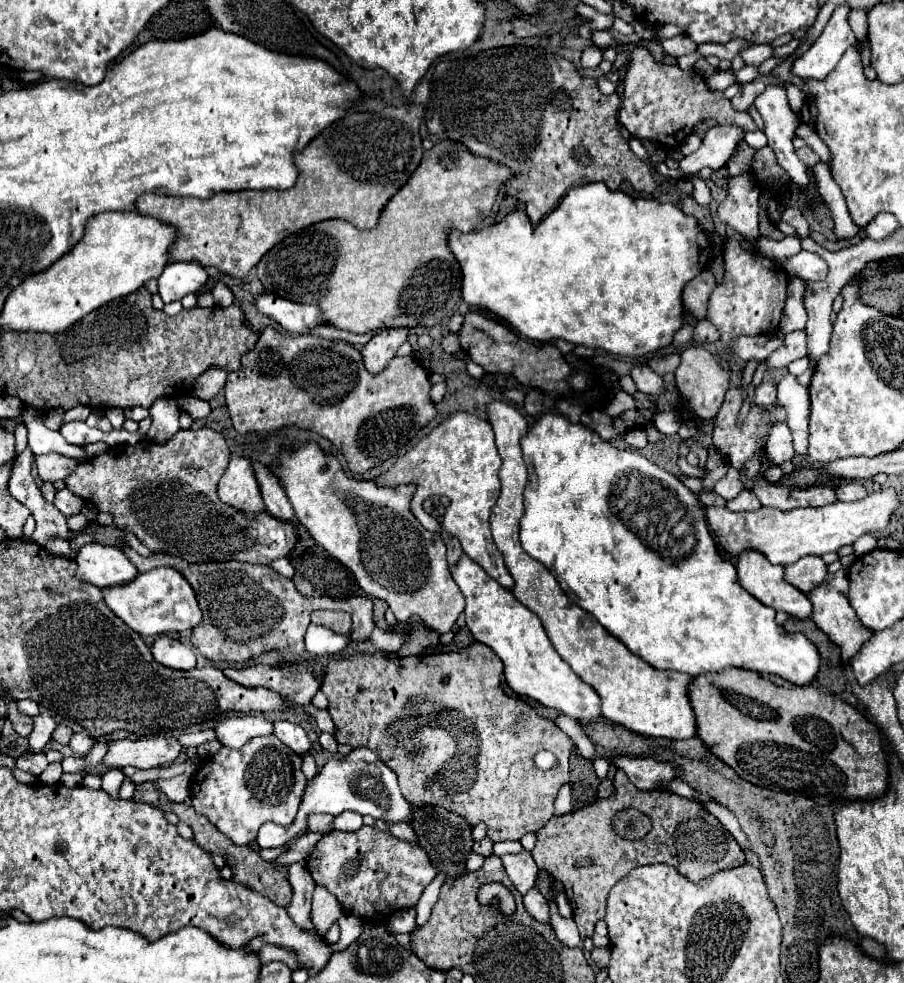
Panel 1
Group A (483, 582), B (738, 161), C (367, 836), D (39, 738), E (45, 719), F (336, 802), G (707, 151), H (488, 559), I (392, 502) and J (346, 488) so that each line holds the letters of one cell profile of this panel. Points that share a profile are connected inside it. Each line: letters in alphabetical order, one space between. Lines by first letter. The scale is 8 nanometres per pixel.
A
B
C
D E
F
G
H
I J

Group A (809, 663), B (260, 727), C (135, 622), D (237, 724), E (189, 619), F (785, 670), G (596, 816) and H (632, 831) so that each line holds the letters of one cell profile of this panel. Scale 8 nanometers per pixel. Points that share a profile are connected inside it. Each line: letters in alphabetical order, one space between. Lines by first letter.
A F
B D
C E
G
H

